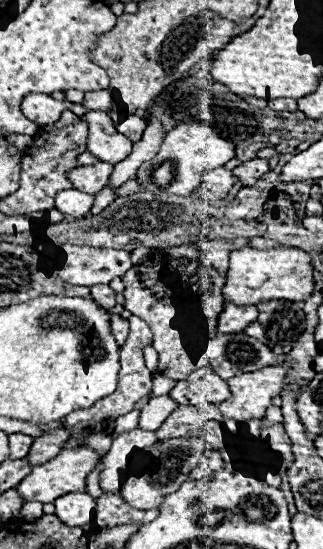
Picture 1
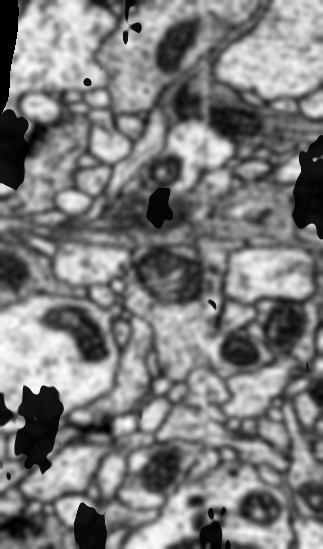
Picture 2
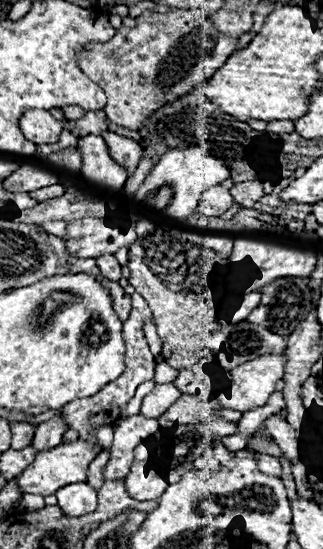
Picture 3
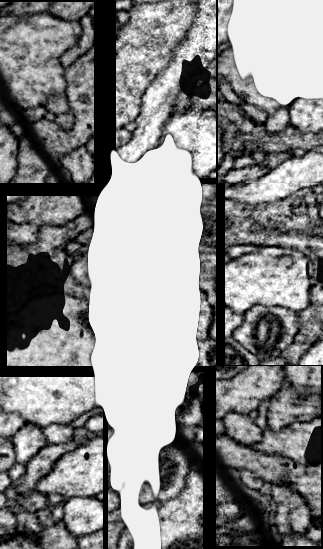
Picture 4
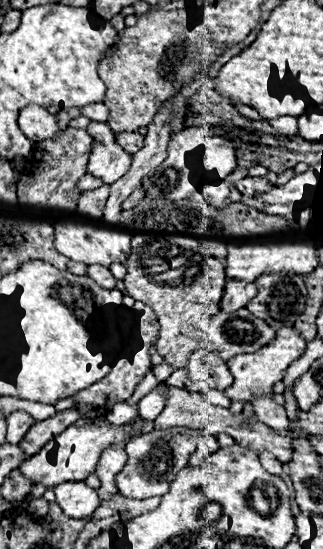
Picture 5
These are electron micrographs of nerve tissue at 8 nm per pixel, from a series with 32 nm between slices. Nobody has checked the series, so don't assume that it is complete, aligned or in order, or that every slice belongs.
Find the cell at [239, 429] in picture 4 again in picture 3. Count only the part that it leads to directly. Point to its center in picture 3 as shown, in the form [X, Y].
[282, 433]

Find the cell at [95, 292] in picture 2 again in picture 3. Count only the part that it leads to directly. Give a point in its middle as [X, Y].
[110, 268]

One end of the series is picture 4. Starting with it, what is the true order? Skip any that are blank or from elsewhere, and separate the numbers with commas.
4, 5, 2, 1, 3

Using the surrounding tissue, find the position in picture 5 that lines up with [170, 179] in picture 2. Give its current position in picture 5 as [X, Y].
[169, 189]

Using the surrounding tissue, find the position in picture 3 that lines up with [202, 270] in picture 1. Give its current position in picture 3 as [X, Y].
[204, 259]

